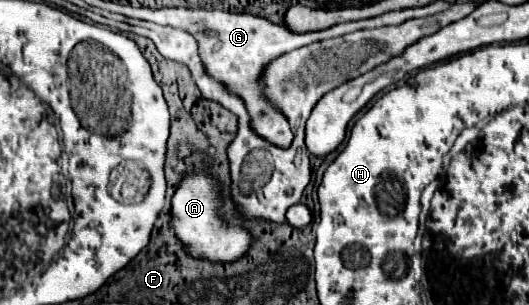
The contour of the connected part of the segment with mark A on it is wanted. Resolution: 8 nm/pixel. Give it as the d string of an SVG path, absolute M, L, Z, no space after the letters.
M189 173L173 195L171 227L175 229L177 237L187 245L185 249L193 257L229 263L229 261L235 261L247 253L247 249L251 245L251 235L241 225L237 225L237 227L223 225L223 221L217 217L217 207L221 205L217 191L219 191L219 181L211 173L207 173L207 175L205 173L201 173L201 175Z

